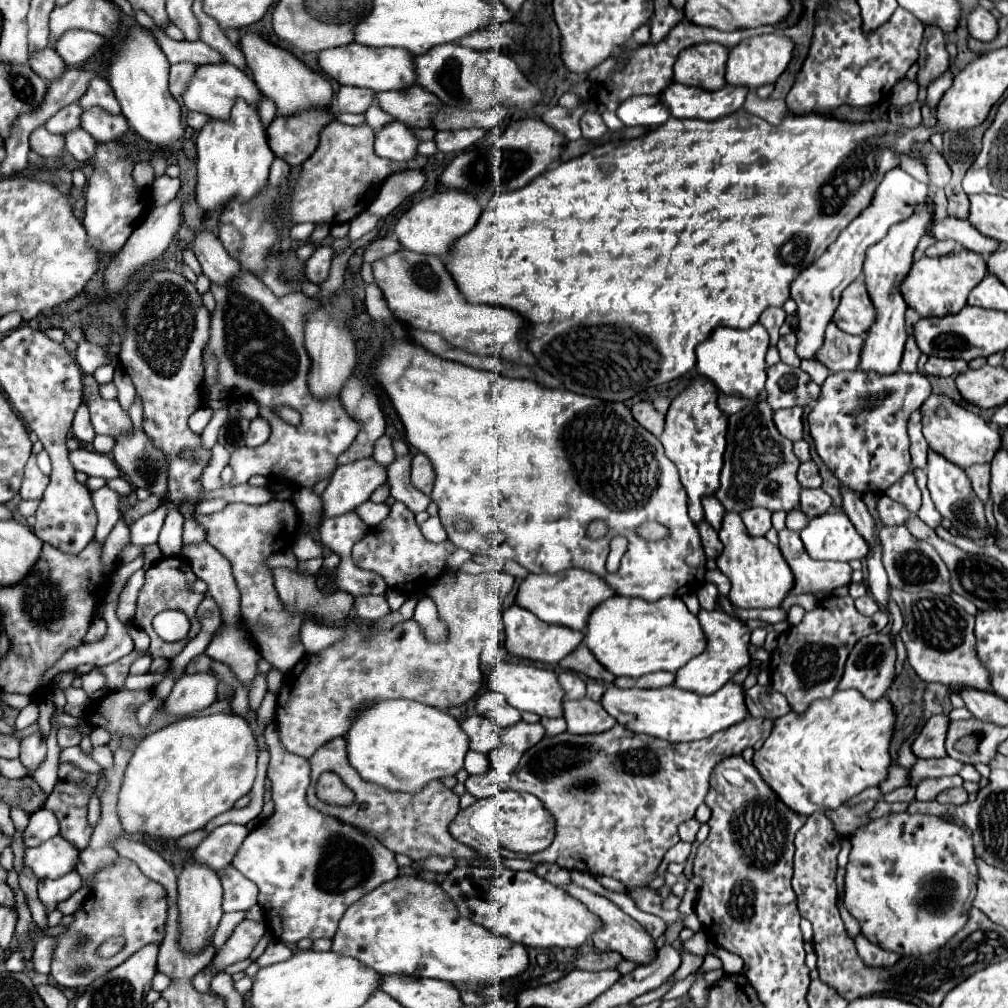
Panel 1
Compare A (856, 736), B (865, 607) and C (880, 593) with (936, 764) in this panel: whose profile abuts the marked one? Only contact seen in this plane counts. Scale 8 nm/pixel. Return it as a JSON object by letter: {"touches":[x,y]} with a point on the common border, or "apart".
{"A":"apart","B":"apart","C":"apart"}

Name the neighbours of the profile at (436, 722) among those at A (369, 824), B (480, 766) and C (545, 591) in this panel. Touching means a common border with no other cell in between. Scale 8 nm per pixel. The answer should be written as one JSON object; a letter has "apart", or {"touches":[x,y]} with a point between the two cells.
{"A":{"touches":[377,783]},"B":{"touches":[464,758]},"C":"apart"}

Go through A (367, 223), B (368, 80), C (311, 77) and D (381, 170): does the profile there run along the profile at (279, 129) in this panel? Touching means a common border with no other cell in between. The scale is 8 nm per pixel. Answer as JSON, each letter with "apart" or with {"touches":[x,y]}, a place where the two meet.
{"A":"apart","B":"apart","C":{"touches":[304,109]},"D":{"touches":[318,142]}}

